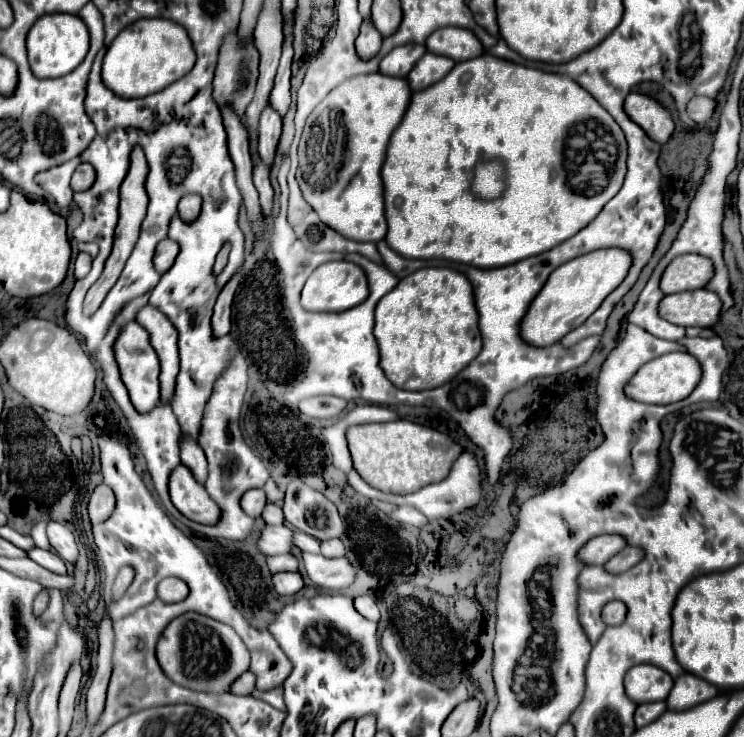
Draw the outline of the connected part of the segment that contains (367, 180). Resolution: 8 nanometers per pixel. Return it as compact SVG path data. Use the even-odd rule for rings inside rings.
M376 72L376 74L362 74L348 78L346 82L336 86L322 102L324 108L336 108L342 112L346 126L346 146L342 162L356 162L356 178L352 178L352 182L324 182L328 176L326 172L330 168L330 162L316 162L316 164L310 162L308 168L306 162L308 136L302 134L300 138L298 144L300 164L296 170L296 180L300 184L302 196L326 226L330 226L338 234L344 234L346 238L352 238L356 242L380 242L386 236L380 168L386 158L388 140L408 108L410 94L412 94L410 86L404 78L388 78ZM316 166L320 168L320 172L314 170Z

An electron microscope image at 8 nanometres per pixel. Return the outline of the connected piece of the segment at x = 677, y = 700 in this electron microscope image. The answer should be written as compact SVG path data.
M680 674L674 680L674 686L666 698L668 710L688 710L692 706L698 706L700 702L712 700L718 694L718 688L704 682L702 678L696 678L694 674Z

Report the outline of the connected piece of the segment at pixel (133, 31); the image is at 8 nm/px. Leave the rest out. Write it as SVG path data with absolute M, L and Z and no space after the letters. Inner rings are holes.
M144 18L126 26L108 46L102 62L102 82L118 96L148 96L164 90L192 70L196 54L182 26L164 18Z

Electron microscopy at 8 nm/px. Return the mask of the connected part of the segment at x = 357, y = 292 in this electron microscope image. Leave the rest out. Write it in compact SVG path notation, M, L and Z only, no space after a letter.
M340 260L340 262L326 262L318 266L310 278L306 280L302 288L302 308L310 312L340 312L340 310L350 310L364 302L368 298L368 280L364 270L360 266Z

